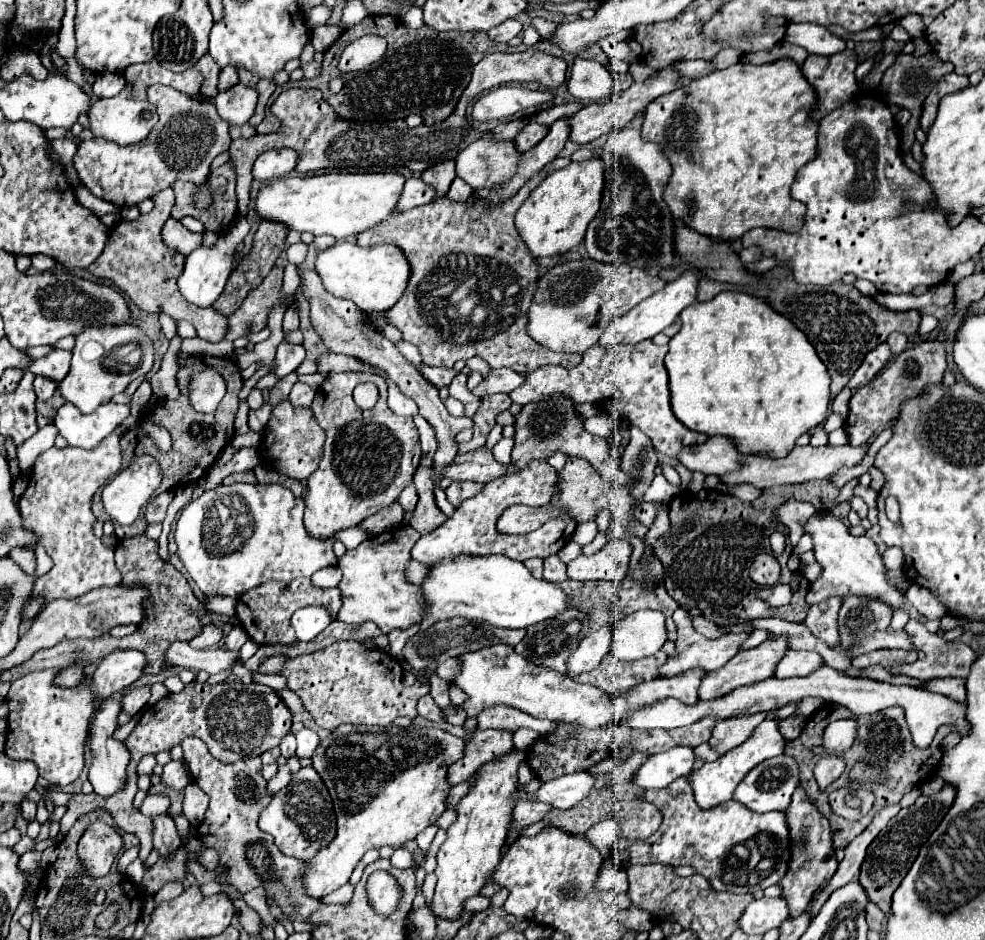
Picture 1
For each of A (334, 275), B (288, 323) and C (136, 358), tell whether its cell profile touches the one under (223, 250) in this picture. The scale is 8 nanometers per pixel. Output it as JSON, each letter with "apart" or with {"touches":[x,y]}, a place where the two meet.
{"A":"apart","B":"apart","C":"apart"}

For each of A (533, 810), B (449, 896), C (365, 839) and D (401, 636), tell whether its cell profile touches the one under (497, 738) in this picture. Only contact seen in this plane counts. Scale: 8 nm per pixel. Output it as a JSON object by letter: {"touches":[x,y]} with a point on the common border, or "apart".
{"A":"apart","B":{"touches":[483,764]},"C":{"touches":[454,763]},"D":"apart"}

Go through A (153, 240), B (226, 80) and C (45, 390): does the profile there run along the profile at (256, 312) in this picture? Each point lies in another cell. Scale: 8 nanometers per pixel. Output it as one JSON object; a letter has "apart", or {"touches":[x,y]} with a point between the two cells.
{"A":{"touches":[227,327]},"B":"apart","C":"apart"}

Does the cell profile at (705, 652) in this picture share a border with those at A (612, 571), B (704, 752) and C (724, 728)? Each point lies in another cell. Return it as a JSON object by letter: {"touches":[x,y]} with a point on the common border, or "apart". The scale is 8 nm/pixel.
{"A":"apart","B":"apart","C":"apart"}

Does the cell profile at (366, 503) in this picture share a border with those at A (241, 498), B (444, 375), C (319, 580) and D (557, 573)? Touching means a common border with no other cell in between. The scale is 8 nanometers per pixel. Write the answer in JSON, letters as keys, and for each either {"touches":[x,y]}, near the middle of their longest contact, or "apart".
{"A":{"touches":[306,527]},"B":"apart","C":"apart","D":"apart"}

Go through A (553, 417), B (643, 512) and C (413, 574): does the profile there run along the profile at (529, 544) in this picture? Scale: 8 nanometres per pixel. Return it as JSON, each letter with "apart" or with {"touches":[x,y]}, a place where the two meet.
{"A":{"touches":[528,463]},"B":"apart","C":{"touches":[419,562]}}

